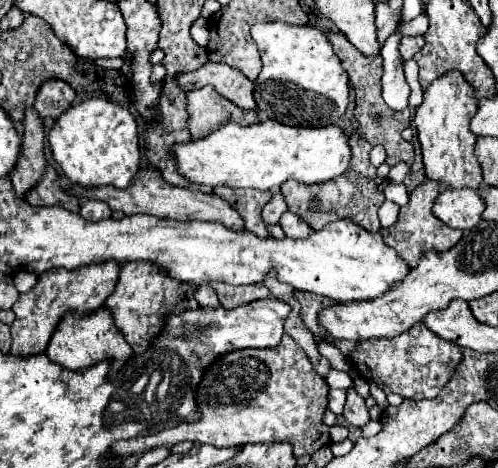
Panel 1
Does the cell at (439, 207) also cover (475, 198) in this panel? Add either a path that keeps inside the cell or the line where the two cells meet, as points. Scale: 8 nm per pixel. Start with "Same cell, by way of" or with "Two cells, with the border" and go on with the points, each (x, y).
Same cell, by way of (445, 209)

